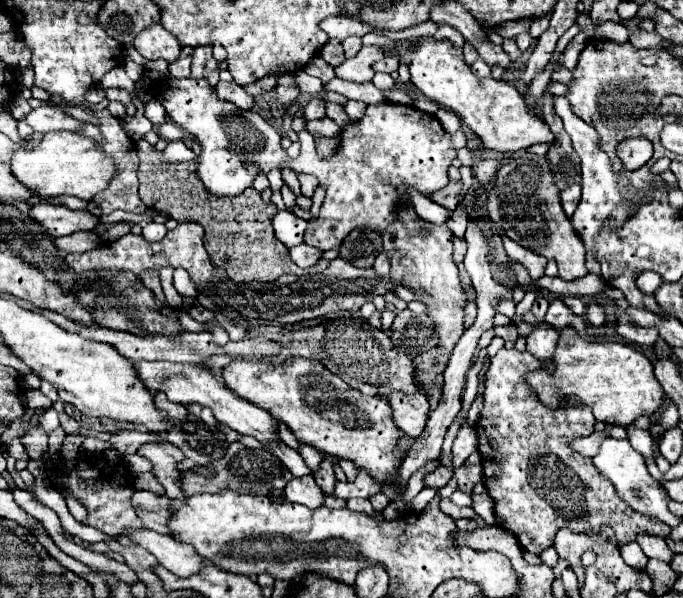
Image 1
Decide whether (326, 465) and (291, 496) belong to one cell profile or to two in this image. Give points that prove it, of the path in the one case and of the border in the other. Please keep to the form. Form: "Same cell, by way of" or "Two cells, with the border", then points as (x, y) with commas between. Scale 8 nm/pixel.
Two cells, with the border (313, 473), (316, 484), (320, 486), (321, 491), (327, 496)

